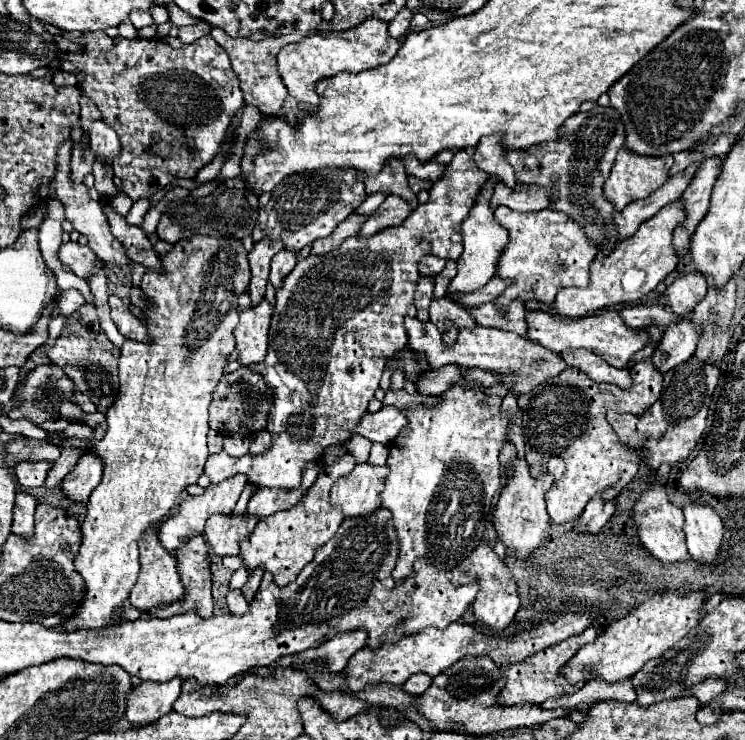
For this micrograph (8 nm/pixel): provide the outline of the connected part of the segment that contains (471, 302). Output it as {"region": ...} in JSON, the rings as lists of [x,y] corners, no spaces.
{"region":[[[496,276],[494,280],[490,280],[484,288],[472,292],[472,294],[464,294],[462,296],[462,302],[466,306],[480,306],[480,304],[486,304],[486,302],[492,302],[496,300],[496,296],[500,296],[508,286],[512,286],[512,280],[504,280],[500,276]]]}

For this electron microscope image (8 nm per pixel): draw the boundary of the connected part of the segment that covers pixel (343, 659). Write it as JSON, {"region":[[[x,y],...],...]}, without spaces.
{"region":[[[344,632],[340,636],[334,636],[332,640],[328,640],[326,644],[318,646],[318,648],[312,648],[312,650],[306,650],[302,654],[296,654],[296,656],[284,656],[280,658],[278,662],[274,662],[274,666],[266,666],[266,668],[254,668],[250,670],[248,674],[260,674],[260,676],[266,676],[266,674],[272,674],[272,670],[276,666],[292,666],[292,664],[298,664],[298,662],[312,662],[316,658],[324,658],[328,660],[328,666],[332,672],[342,672],[348,664],[348,660],[364,648],[368,640],[368,634],[366,632]]]}

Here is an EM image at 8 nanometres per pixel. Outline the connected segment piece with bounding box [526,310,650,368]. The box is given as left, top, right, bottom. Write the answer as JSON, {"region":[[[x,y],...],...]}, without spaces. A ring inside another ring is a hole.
{"region":[[[530,310],[526,312],[526,324],[528,324],[528,330],[526,330],[528,340],[556,354],[560,354],[566,348],[584,348],[588,352],[600,354],[614,368],[626,368],[628,360],[650,342],[646,332],[628,328],[616,310],[604,310],[596,316],[584,316],[580,320],[564,320],[560,316],[552,316],[540,310]]]}

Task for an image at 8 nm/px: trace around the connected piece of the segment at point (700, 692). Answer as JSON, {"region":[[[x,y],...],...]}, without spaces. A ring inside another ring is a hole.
{"region":[[[708,678],[708,680],[702,680],[700,684],[688,688],[688,692],[682,692],[682,696],[696,696],[700,706],[708,706],[720,692],[724,692],[726,688],[726,680],[720,680],[720,678]]]}

